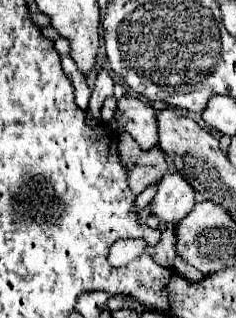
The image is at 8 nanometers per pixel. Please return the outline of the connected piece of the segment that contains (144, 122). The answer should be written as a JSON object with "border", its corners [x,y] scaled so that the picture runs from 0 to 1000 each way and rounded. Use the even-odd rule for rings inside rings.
{"border":[[[530,299],[496,318],[487,374],[513,393],[513,412],[547,418],[606,475],[665,462],[665,374],[640,330]]]}

